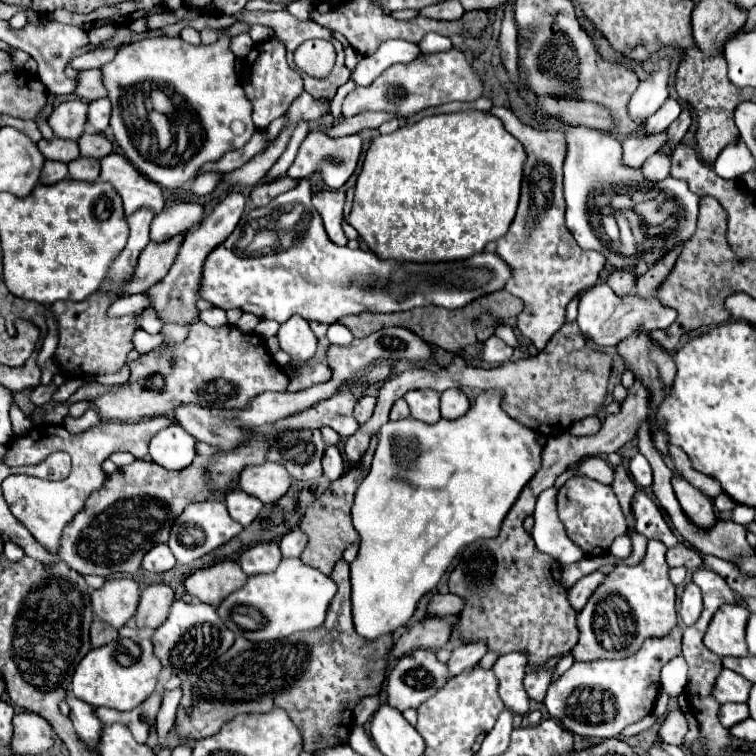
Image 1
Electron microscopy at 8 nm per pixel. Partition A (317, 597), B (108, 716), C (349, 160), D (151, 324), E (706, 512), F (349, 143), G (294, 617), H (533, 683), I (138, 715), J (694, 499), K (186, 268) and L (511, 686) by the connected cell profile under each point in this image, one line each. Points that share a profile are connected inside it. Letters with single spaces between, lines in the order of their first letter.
A G
B I
C F
D
E J
H
K
L

